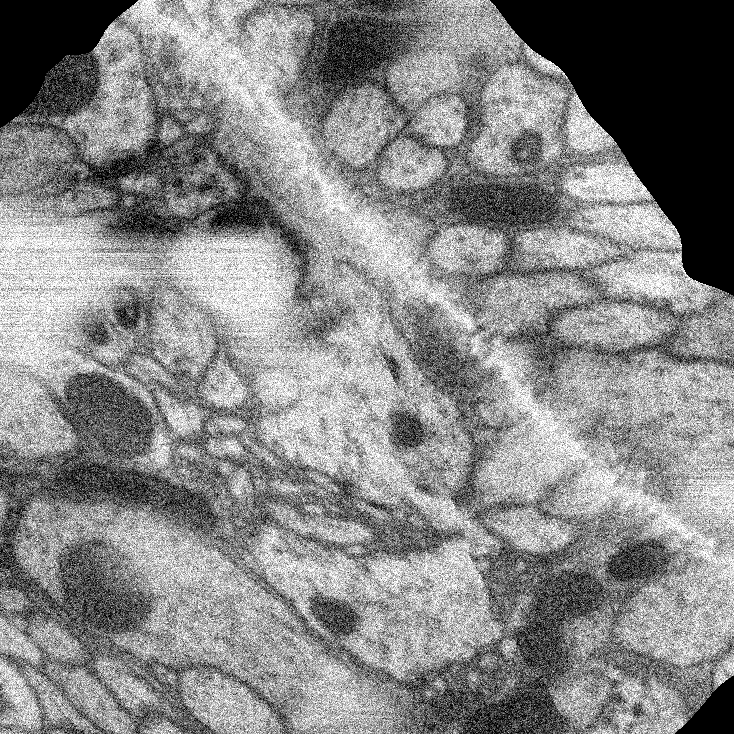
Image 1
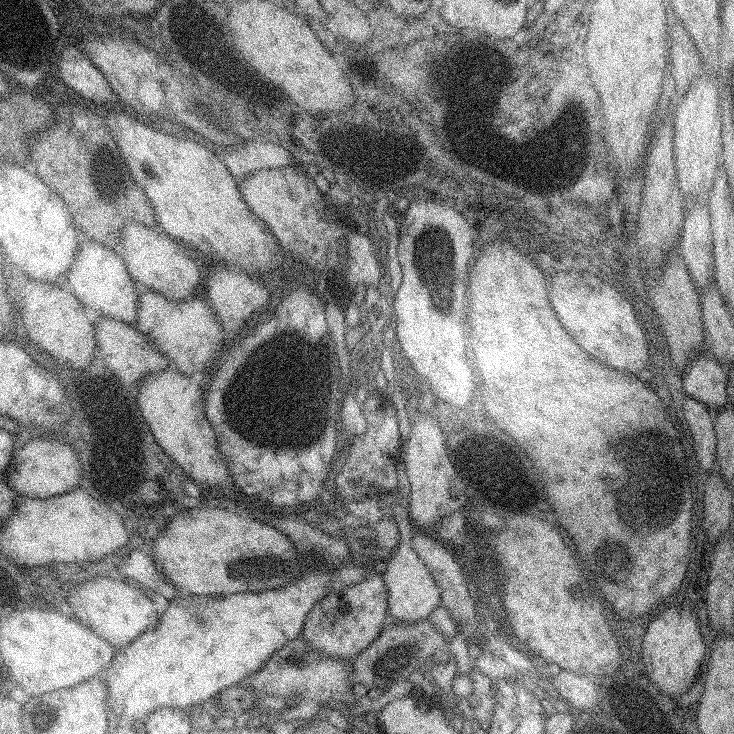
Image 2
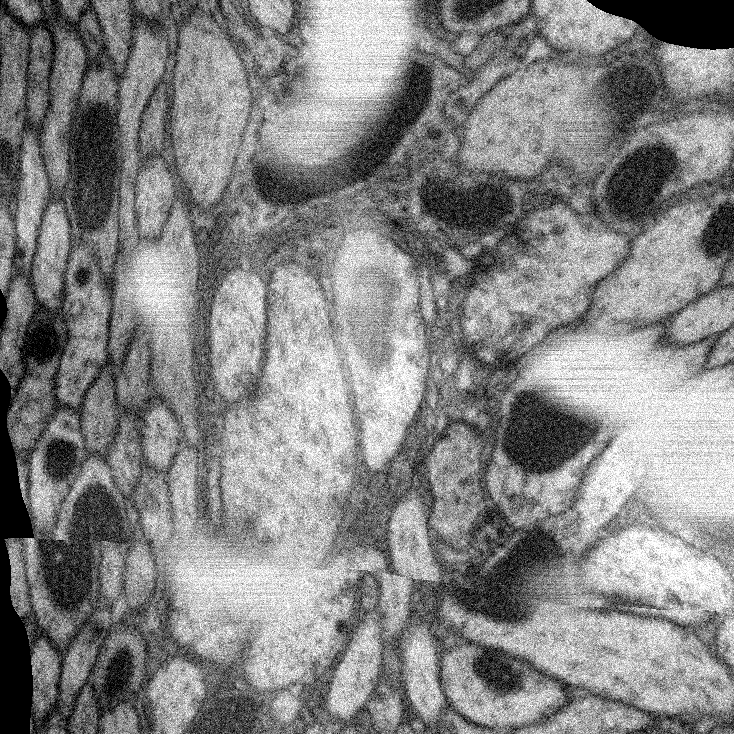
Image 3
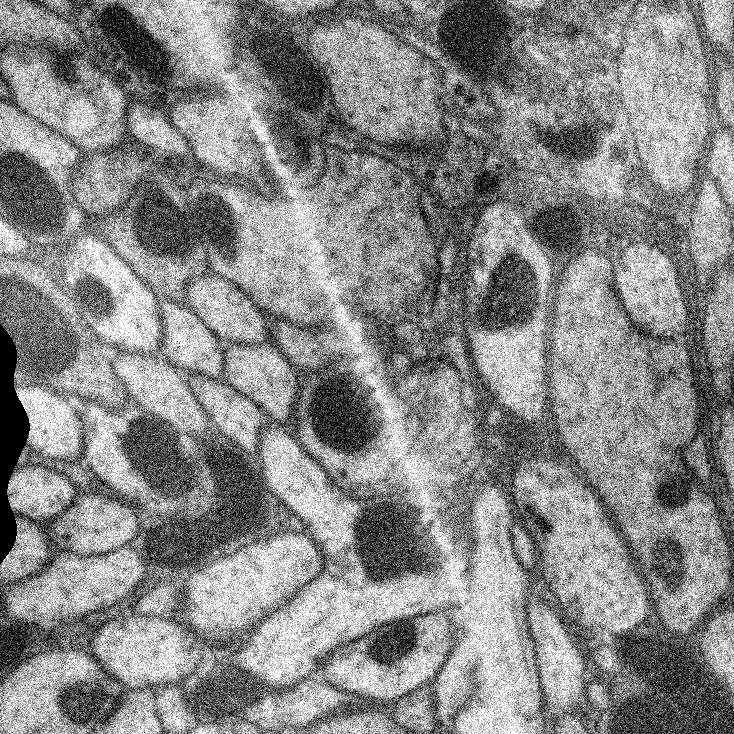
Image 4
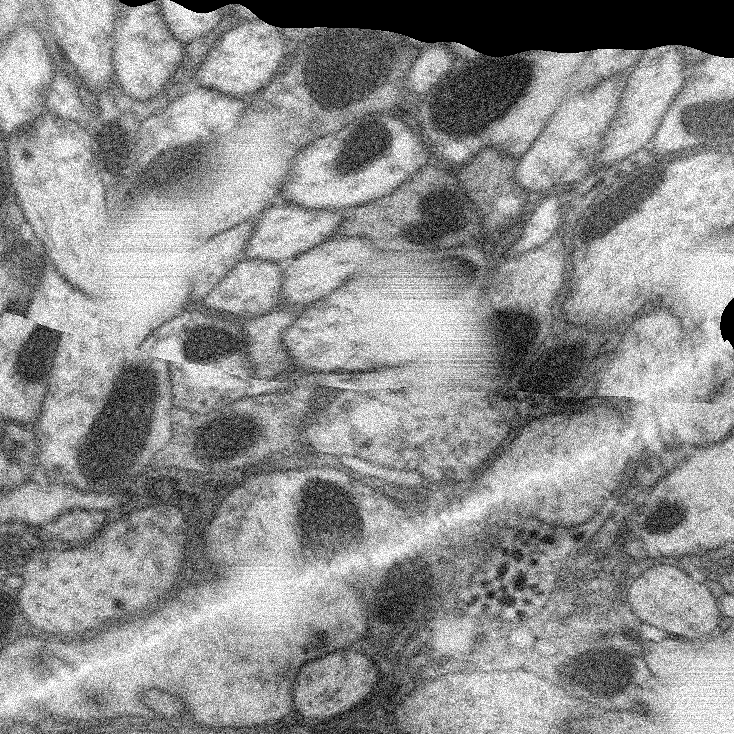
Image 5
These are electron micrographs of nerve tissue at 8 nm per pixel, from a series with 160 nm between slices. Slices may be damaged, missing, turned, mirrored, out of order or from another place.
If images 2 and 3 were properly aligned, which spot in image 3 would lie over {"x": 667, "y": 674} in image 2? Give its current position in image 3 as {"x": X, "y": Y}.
{"x": 184, "y": 701}

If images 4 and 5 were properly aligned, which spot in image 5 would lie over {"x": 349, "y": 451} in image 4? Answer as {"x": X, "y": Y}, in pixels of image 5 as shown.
{"x": 185, "y": 343}

